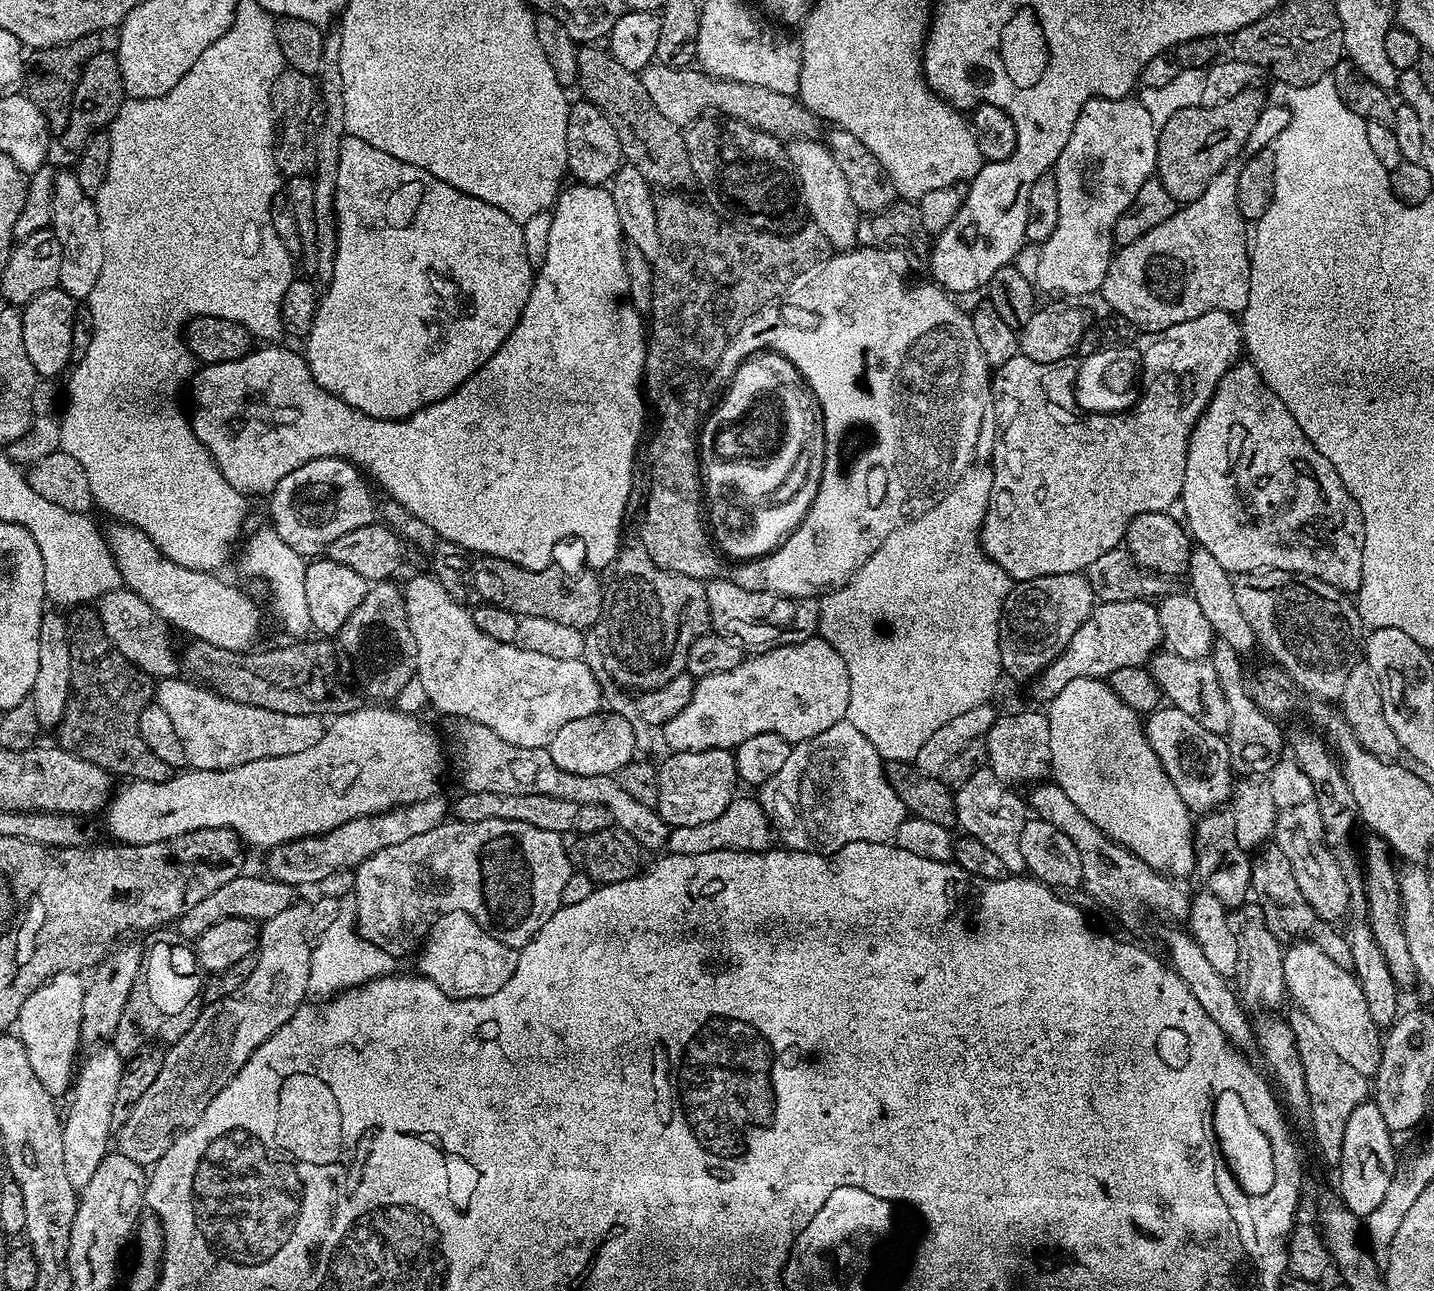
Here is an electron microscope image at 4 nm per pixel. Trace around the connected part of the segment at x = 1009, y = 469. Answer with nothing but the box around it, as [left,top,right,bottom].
[980,310,1241,582]

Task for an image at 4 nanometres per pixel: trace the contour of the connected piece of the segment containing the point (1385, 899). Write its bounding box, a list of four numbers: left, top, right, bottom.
[1362,838,1418,986]

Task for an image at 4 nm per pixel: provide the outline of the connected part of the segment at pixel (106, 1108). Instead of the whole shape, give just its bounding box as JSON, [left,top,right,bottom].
[62,1046,126,1190]

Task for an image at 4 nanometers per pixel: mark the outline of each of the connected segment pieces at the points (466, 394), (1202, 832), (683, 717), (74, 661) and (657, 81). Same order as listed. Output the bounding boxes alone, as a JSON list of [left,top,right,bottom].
[[190,182,648,570],[1192,810,1252,908],[662,635,850,752],[59,607,174,784],[639,62,818,138]]

